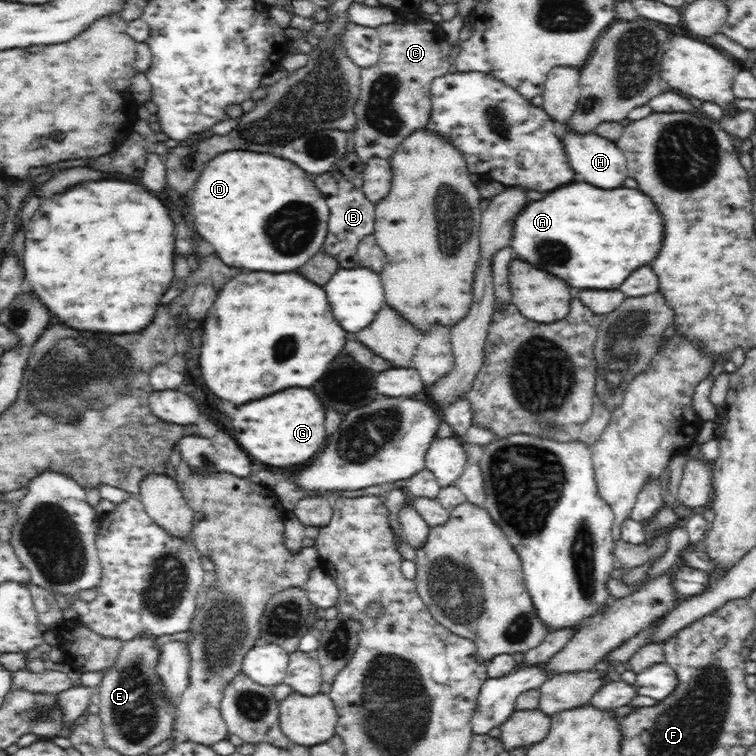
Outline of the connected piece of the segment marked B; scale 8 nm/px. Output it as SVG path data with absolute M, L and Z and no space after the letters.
M356 150L348 152L347 156L334 166L334 169L312 177L330 209L328 234L321 250L330 257L334 257L340 267L353 269L359 266L357 250L362 238L374 233L376 207L375 203L370 202L364 194L363 170L365 167L362 167Z

